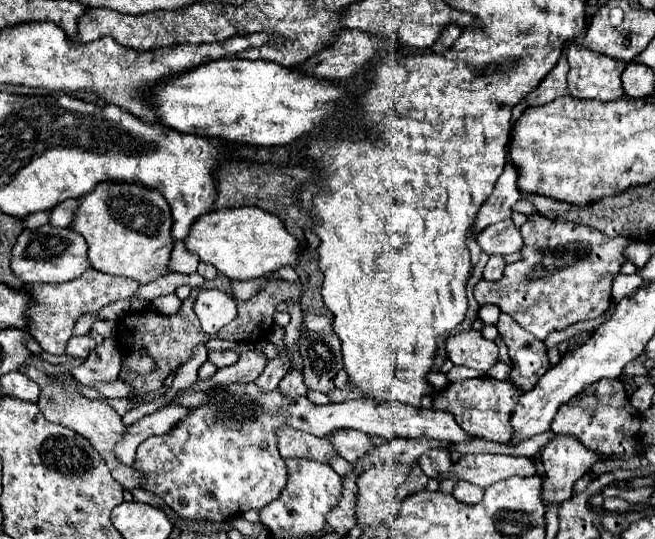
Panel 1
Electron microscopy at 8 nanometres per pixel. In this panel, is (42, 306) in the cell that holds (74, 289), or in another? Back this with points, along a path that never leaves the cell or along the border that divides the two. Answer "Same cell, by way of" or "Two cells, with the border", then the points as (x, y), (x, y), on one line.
Same cell, by way of (54, 297)

